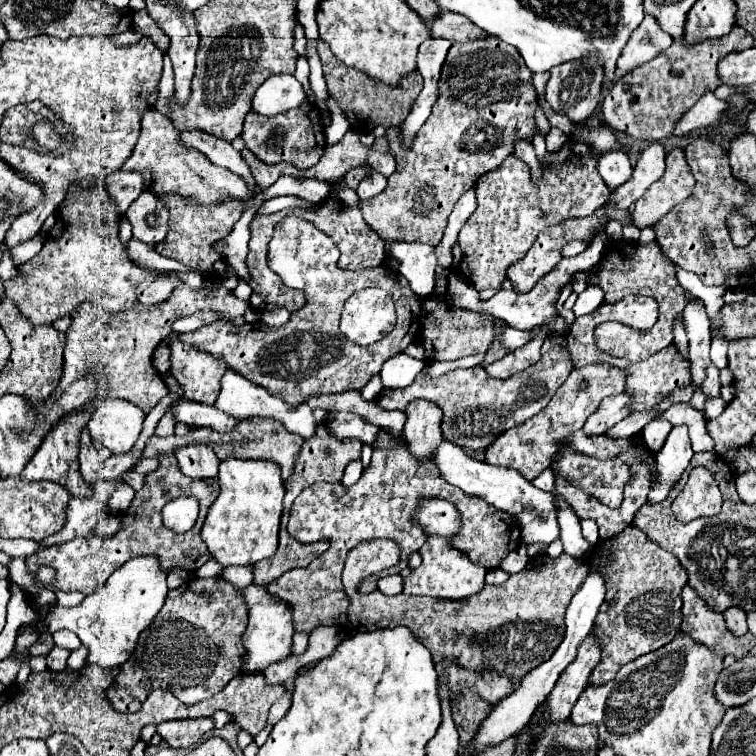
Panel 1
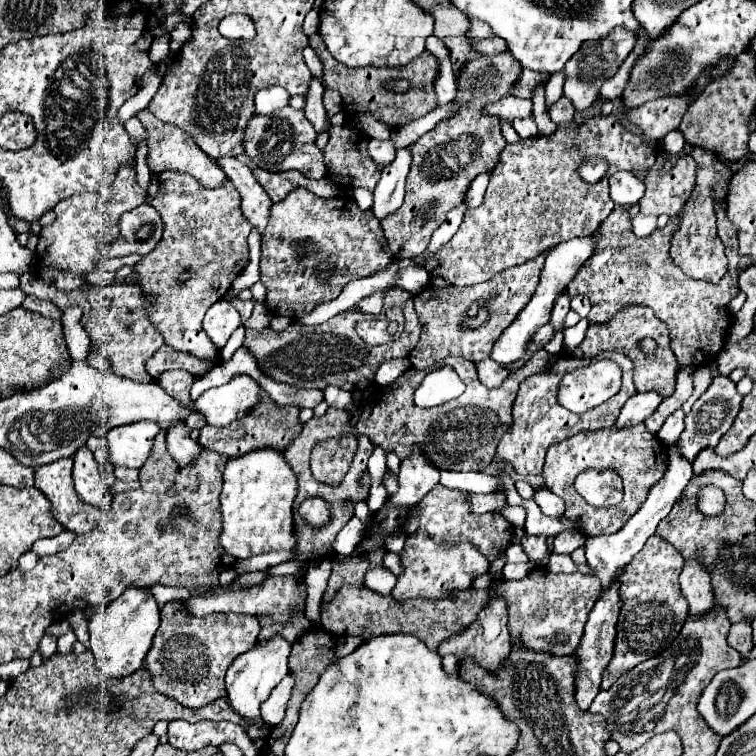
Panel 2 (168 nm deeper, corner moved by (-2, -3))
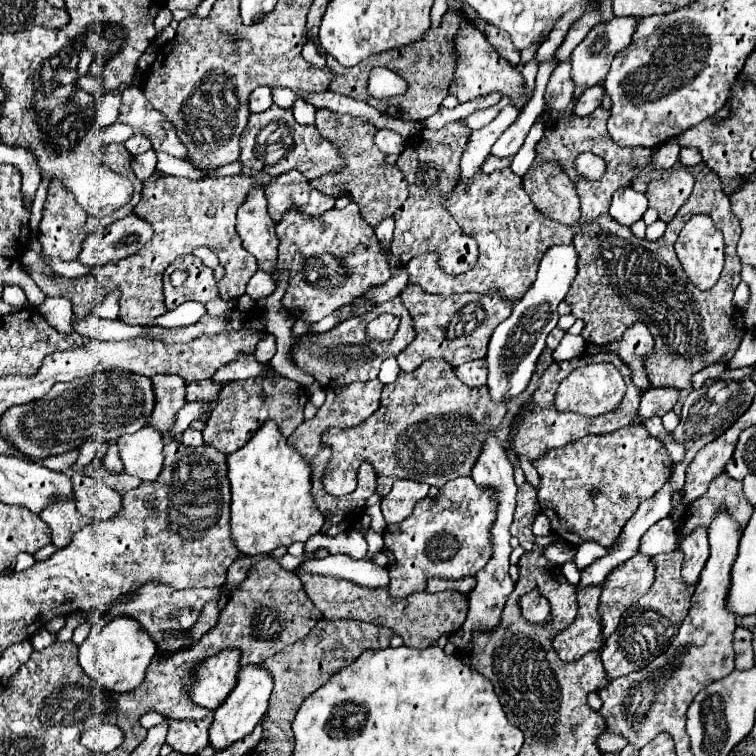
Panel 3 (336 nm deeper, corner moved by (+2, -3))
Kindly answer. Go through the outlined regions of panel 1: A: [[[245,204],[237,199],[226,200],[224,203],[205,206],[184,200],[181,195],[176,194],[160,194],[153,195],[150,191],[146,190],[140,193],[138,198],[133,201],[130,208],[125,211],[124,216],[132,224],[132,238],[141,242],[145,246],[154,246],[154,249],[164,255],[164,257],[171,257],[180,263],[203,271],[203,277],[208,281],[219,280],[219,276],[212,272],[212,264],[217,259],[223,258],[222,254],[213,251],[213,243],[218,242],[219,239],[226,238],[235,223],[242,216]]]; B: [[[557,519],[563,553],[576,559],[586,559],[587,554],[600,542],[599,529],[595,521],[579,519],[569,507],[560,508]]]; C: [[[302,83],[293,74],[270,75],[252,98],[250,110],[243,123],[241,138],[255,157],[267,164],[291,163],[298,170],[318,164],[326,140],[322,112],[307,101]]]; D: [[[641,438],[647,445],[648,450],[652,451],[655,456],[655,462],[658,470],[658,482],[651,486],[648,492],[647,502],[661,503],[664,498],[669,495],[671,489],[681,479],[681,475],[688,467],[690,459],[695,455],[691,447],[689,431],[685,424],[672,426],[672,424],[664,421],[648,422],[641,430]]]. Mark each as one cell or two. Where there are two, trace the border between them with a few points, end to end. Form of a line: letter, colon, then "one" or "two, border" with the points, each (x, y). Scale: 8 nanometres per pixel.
A: two, border (156, 196), (165, 205), (169, 213), (169, 219), (167, 234), (155, 246)
B: two, border (581, 520), (581, 534), (593, 546)
C: two, border (308, 103), (274, 116), (265, 116), (252, 110)
D: two, border (673, 426), (669, 430), (661, 449), (654, 455)

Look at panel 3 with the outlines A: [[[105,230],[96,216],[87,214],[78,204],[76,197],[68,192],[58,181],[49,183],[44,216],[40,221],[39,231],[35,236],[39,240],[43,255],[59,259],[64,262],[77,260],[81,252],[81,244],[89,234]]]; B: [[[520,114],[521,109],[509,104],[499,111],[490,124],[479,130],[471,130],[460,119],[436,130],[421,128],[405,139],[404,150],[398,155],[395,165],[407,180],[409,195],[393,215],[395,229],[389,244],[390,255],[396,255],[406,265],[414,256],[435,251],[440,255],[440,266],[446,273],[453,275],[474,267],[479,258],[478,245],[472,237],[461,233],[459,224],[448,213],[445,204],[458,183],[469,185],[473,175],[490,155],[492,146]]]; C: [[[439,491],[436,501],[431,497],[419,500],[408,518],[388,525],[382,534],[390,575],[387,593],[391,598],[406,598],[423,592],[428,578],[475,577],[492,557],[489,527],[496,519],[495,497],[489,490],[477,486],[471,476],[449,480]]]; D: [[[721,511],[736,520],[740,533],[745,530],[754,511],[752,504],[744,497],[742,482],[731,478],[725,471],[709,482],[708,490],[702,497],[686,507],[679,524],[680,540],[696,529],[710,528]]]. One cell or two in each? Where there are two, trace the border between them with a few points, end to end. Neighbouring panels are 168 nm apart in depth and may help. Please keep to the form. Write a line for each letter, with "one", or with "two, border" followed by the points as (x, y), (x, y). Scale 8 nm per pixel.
A: one
B: two, border (472, 130), (459, 162), (460, 181)
C: one
D: one

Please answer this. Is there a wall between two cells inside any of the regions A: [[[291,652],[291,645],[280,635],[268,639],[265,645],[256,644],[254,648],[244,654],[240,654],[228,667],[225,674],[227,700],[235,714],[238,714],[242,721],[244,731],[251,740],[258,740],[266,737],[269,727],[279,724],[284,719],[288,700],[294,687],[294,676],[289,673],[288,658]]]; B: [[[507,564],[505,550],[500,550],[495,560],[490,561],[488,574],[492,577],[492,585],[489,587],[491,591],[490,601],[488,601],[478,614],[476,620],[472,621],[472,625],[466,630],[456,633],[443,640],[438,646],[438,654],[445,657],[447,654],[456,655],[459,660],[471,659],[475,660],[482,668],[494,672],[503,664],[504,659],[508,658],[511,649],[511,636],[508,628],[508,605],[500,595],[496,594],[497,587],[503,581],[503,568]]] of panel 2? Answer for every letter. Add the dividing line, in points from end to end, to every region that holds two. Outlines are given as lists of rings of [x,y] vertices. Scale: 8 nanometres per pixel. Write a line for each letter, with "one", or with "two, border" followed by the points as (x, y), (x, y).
A: two, border (288, 672), (271, 690), (259, 707), (261, 717), (268, 727)
B: one

